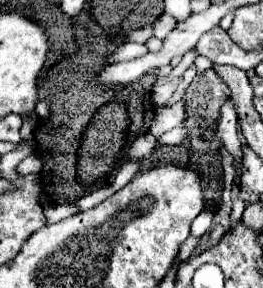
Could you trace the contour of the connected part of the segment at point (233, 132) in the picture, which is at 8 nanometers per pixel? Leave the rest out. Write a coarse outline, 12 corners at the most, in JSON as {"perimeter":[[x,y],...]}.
{"perimeter":[[229,101],[221,107],[217,135],[231,153],[241,161],[237,115]]}

